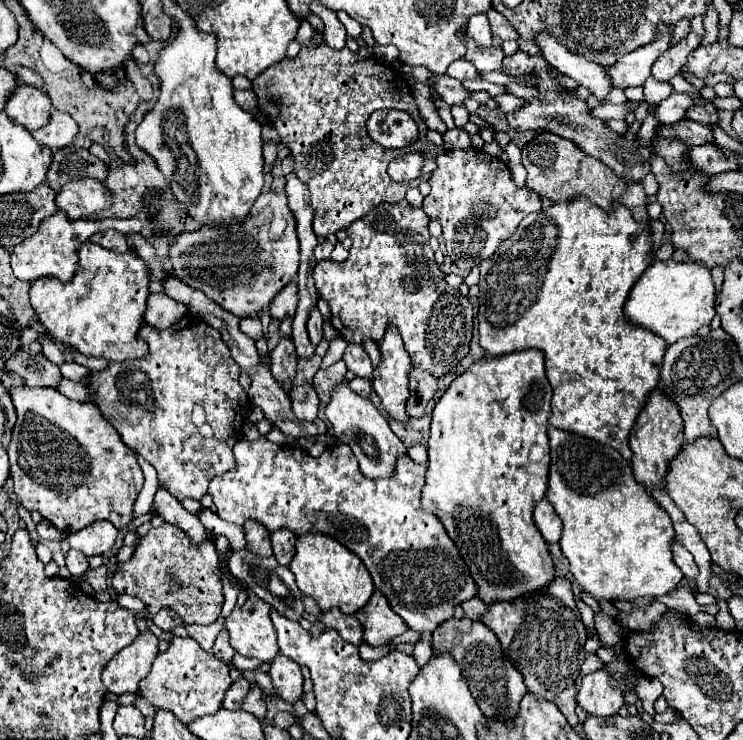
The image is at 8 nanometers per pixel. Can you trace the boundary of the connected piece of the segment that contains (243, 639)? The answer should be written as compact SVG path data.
M246 590L246 594L248 600L244 606L236 606L226 618L230 644L246 658L256 658L262 664L270 664L278 654L276 630L270 620L270 606L264 604L264 600L256 600L252 592Z

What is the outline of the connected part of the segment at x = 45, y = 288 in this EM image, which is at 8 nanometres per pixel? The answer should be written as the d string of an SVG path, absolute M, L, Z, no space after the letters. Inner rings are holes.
M84 242L78 250L78 256L80 256L80 270L70 282L62 284L56 278L40 278L32 284L30 304L38 314L38 322L56 342L70 346L84 356L96 356L114 362L144 358L148 354L148 344L144 344L144 340L138 338L138 332L144 322L144 308L150 292L148 290L150 270L146 262L132 248L120 254L94 242Z

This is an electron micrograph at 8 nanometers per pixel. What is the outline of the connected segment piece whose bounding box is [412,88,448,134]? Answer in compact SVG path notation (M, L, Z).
M416 88L416 90L412 90L412 94L414 94L414 98L416 98L420 116L424 118L424 124L426 124L430 130L436 130L436 132L444 134L448 128L446 128L446 124L442 122L442 118L438 116L438 108L436 108L434 102L432 102L430 90L426 90L426 88Z

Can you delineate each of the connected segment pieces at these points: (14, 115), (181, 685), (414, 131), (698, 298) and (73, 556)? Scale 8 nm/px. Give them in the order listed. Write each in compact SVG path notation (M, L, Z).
M18 86L6 104L6 114L14 124L20 124L28 130L38 130L50 120L50 98L32 86Z
M186 636L172 638L166 652L158 652L150 674L140 682L140 694L154 706L164 708L176 714L184 724L198 720L200 716L214 714L222 708L224 692L232 686L230 664L214 658L210 652L202 650L202 646Z
M376 110L368 118L368 136L384 148L404 148L418 139L418 126L408 112Z
M654 260L652 266L644 270L638 282L632 286L628 300L624 304L624 316L630 324L642 326L656 336L664 338L668 344L680 338L694 336L702 326L708 326L714 318L714 284L710 270L698 262L674 262L674 260Z
M70 550L66 554L66 568L70 570L72 576L82 576L88 570L88 558L82 552Z

